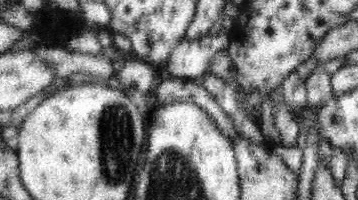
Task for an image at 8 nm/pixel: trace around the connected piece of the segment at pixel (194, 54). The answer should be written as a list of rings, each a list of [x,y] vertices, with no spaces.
[[[223,30],[208,34],[199,40],[183,40],[168,58],[167,70],[175,78],[202,80],[209,73],[213,57],[228,48],[230,40]]]

